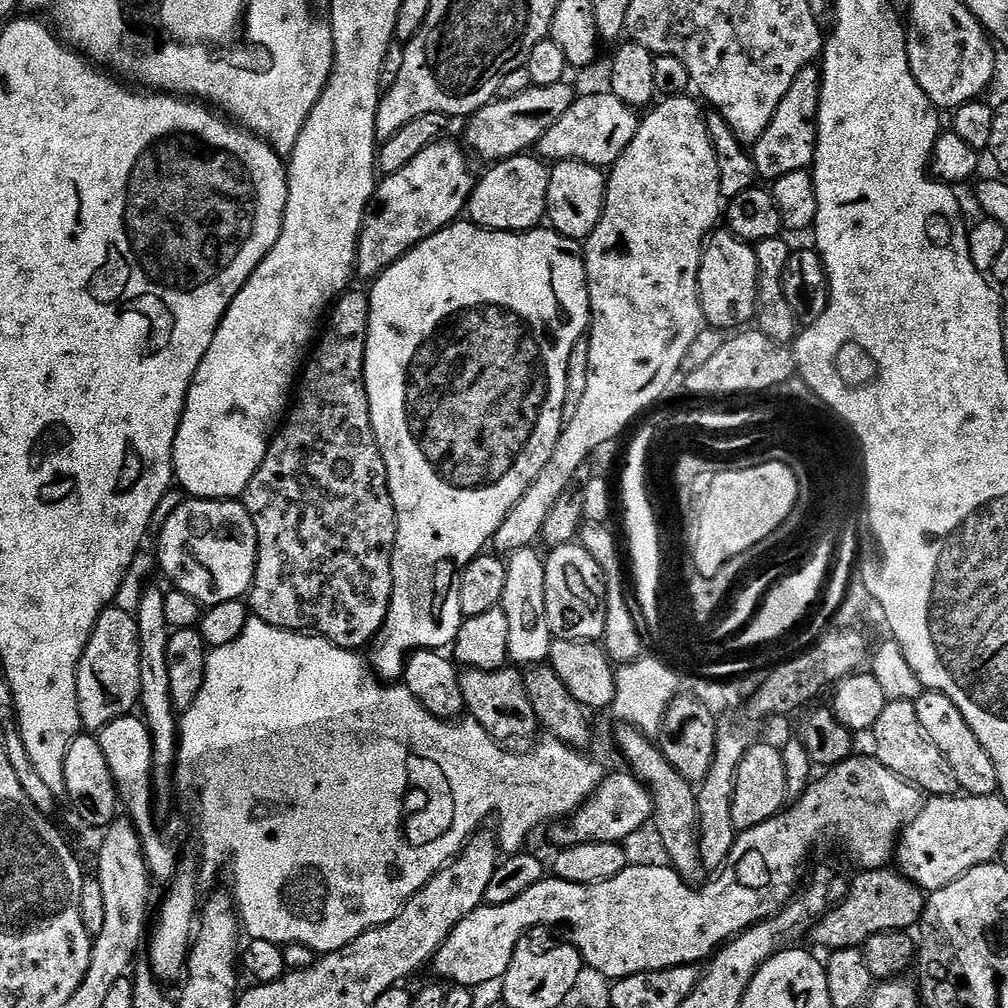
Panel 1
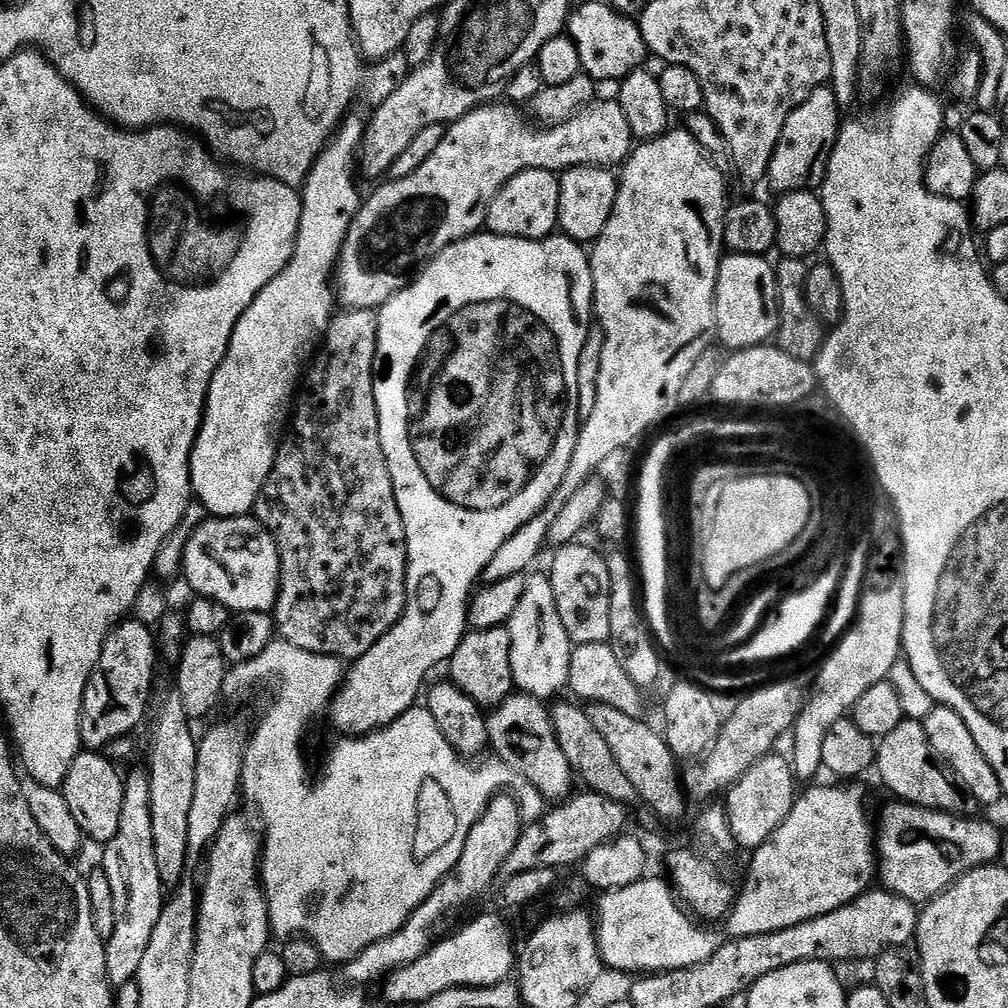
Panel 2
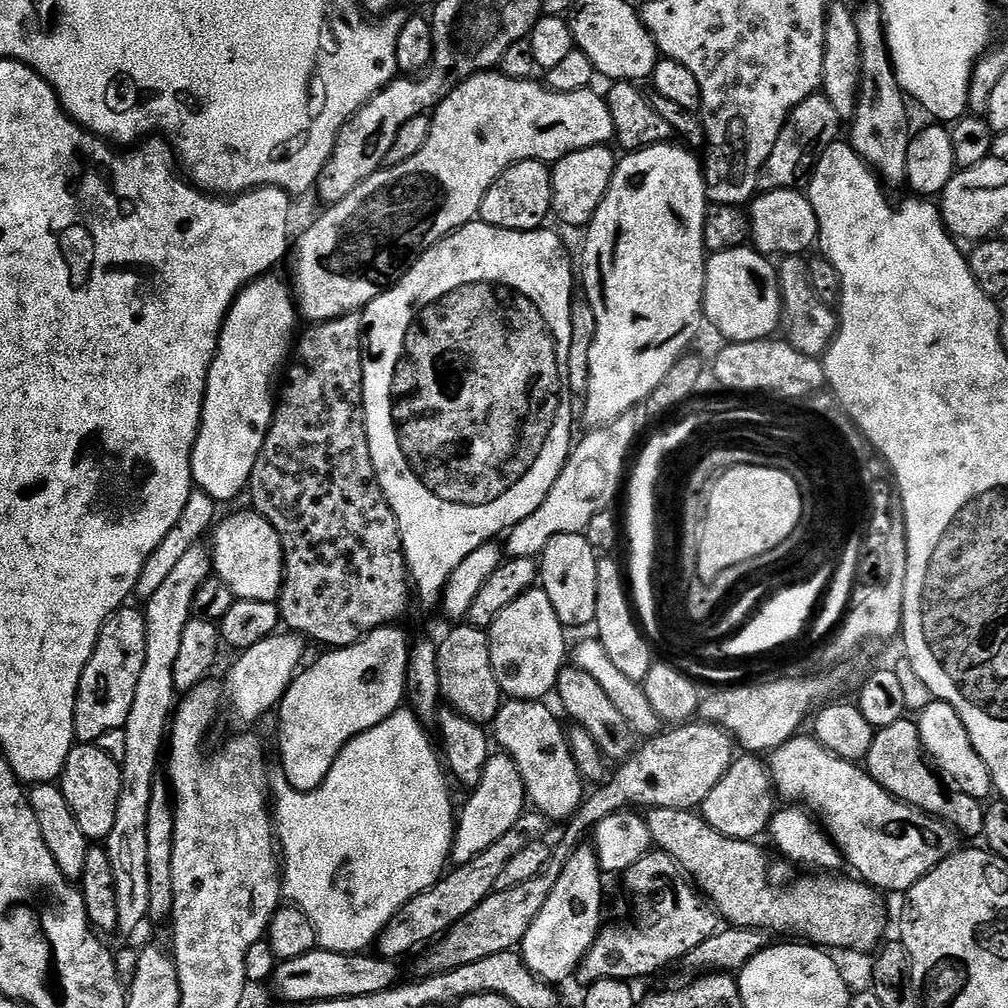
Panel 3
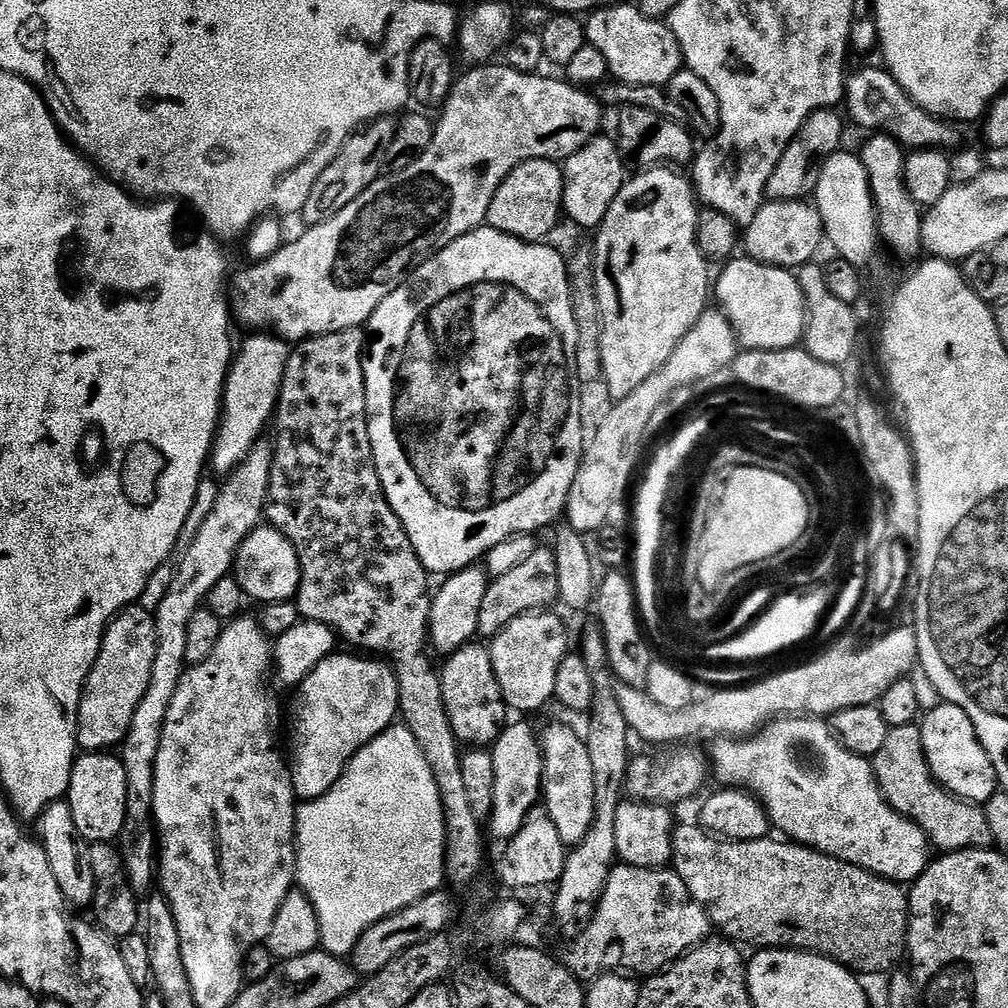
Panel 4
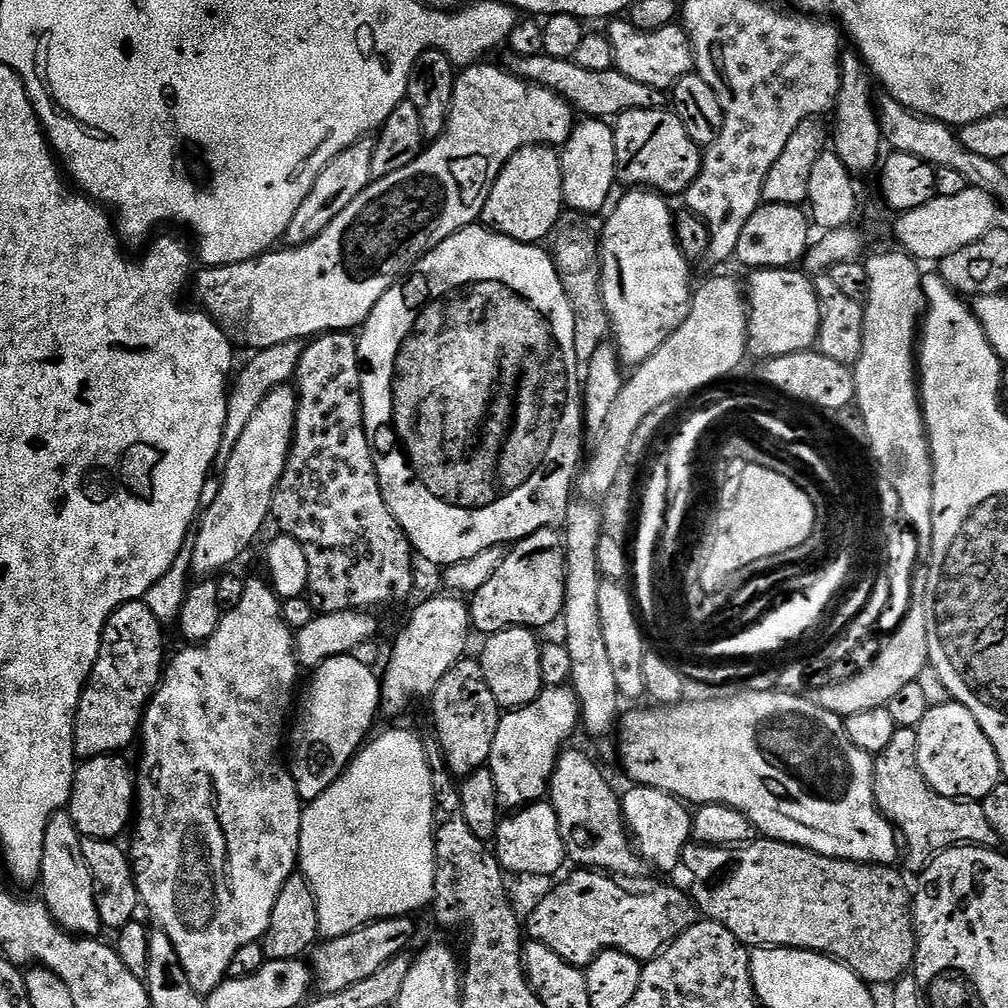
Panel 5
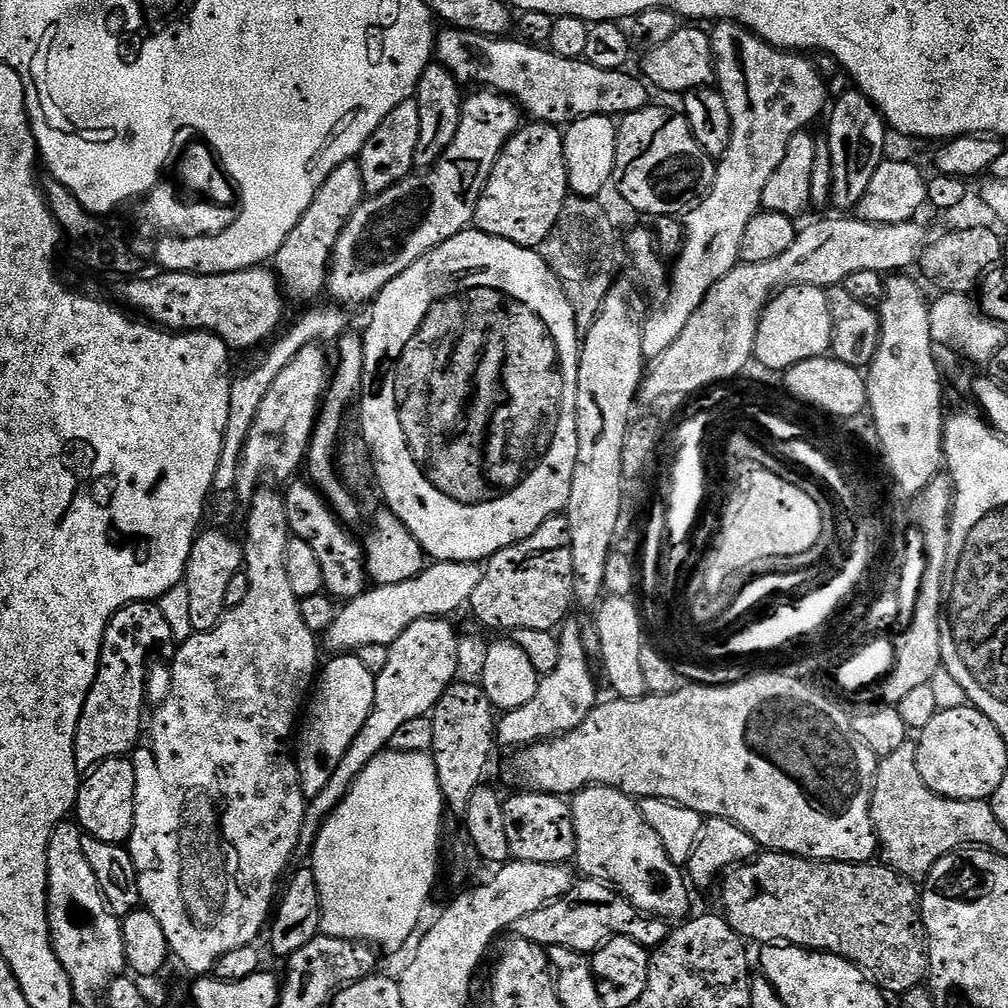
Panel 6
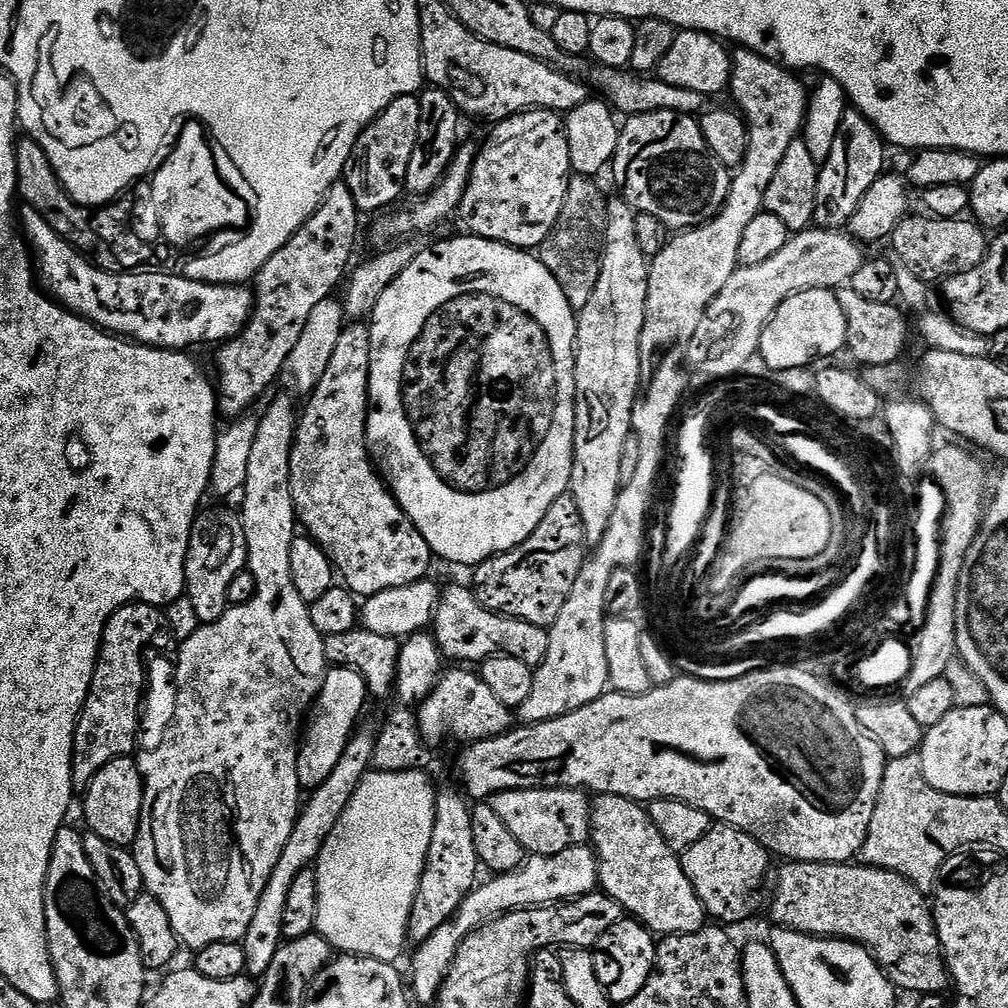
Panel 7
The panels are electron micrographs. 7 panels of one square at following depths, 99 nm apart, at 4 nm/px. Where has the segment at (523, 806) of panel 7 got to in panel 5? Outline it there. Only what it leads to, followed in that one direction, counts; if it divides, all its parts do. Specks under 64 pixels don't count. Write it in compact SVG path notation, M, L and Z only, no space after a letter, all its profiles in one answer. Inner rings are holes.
M550 802L525 804L523 808L505 815L496 831L494 851L505 873L525 872L555 877L558 869L566 862L566 853L554 806Z

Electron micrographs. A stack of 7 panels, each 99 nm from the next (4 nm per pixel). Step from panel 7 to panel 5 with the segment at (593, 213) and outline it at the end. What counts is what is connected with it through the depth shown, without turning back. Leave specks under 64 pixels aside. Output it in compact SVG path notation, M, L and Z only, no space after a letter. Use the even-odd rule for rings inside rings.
M565 210L550 237L550 255L574 310L574 354L578 354L584 366L610 336L608 311L600 293L600 240L603 236L604 220L599 215Z

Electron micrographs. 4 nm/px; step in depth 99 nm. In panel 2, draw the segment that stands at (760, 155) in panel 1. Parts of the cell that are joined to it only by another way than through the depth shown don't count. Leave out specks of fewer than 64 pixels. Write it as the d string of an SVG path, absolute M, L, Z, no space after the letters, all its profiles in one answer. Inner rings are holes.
M815 85L808 93L806 102L802 103L784 120L784 128L779 134L771 158L768 160L766 177L779 190L795 190L803 187L807 181L814 162L822 148L831 145L839 132L842 115L838 112L838 100L829 85Z

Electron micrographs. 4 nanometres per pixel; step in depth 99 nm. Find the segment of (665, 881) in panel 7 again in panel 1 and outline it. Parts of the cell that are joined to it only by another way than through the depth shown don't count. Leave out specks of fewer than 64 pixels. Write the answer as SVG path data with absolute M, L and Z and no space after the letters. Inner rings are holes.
M505 666L496 669L494 672L470 668L461 671L460 685L462 686L462 698L467 715L476 720L486 730L486 734L497 742L508 742L504 740L520 740L524 732L528 732L533 727L537 727L538 721L534 714L534 706L530 706L530 698L526 698L526 686L523 675L515 667Z

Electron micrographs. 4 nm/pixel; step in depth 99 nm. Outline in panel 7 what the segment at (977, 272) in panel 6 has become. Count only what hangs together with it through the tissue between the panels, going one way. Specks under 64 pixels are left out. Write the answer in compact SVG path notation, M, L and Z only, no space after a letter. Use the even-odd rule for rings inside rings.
M909 214L898 226L894 226L890 237L891 255L898 261L899 267L910 270L919 280L943 282L952 276L966 274L984 261L990 247L985 229L975 219L938 218L927 214ZM896 256L897 257L896 257ZM900 259L900 260L899 260ZM937 280L937 281L936 281Z

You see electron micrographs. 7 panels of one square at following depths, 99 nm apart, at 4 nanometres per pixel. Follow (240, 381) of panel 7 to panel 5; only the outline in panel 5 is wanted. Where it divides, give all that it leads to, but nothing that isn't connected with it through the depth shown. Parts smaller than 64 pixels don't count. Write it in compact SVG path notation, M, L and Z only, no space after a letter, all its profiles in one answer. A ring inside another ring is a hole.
M372 138L357 140L329 162L322 174L318 174L310 194L306 194L302 206L294 210L294 218L290 218L290 226L286 233L289 245L308 244L314 238L318 238L318 234L322 234L322 230L326 230L326 226L330 226L330 222L334 222L334 218L338 218L338 214L342 214L342 210L346 210L346 206L350 206L350 202L354 202L354 198L358 198L358 194L362 194L362 190L368 188L373 181L372 159L375 145L376 141Z

